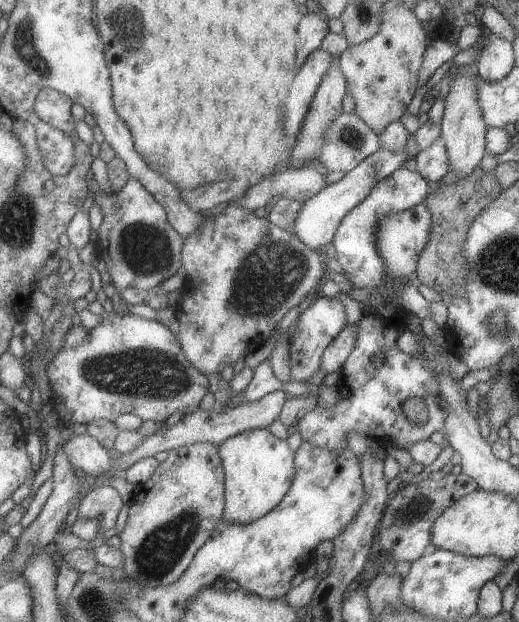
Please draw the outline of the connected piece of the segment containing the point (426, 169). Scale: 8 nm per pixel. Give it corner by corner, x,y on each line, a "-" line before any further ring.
441,141
433,142
424,149
418,150
414,159
416,160
415,171
426,178
429,183
437,182
450,171
447,151

